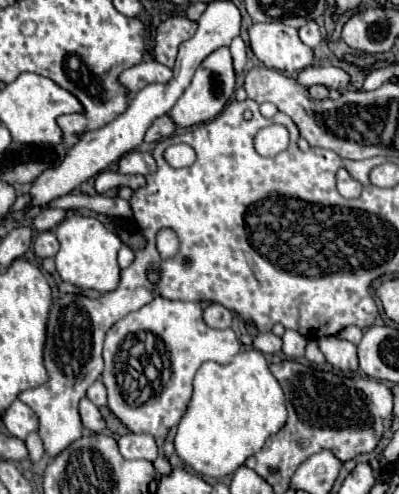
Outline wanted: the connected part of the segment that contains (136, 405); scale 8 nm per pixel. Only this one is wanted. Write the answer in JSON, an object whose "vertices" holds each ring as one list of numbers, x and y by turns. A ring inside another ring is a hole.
{"vertices":[[156,296,150,304,142,306,140,310,136,312,130,312,128,316,124,316,122,320,118,320,106,334,106,340,103,345,103,360,104,369,102,372,102,382,108,390,108,408,136,434,140,432,146,432,146,434,152,434,154,438,164,438,168,434,168,430,172,426,176,426,186,410,186,404,190,400,190,392,192,392,192,378,198,370,198,366,206,360,214,360,218,364,228,364,236,354,240,352,240,340,236,338,234,330,232,328,226,328,226,330,214,330,210,328,204,318,202,318,202,306,198,302,176,302,176,300,168,300,168,298,162,298,162,296],[138,332,152,332,154,336,158,336,162,342,164,342,164,350,166,350,166,356,170,360,170,382,162,388,162,392,156,392,156,394,128,394,128,386,122,386,122,382,116,378,116,376,108,376,108,368,116,368,116,358,118,354,122,354,126,350,126,344,128,340,132,340]]}

